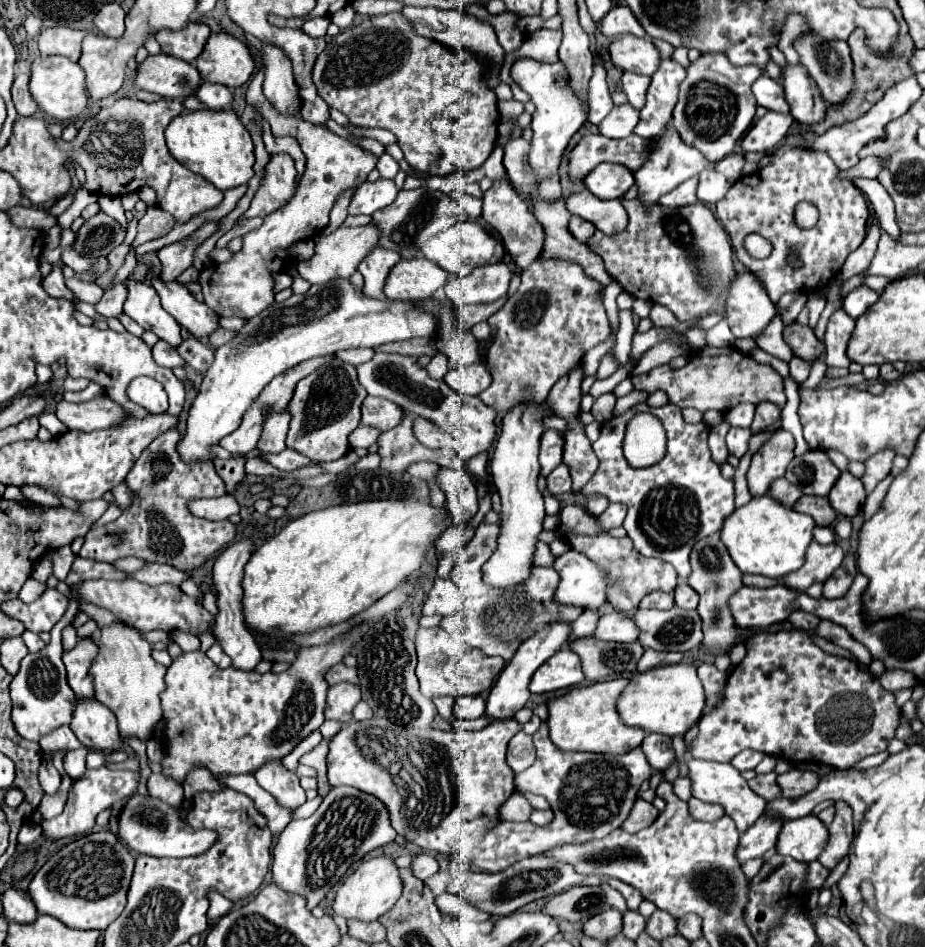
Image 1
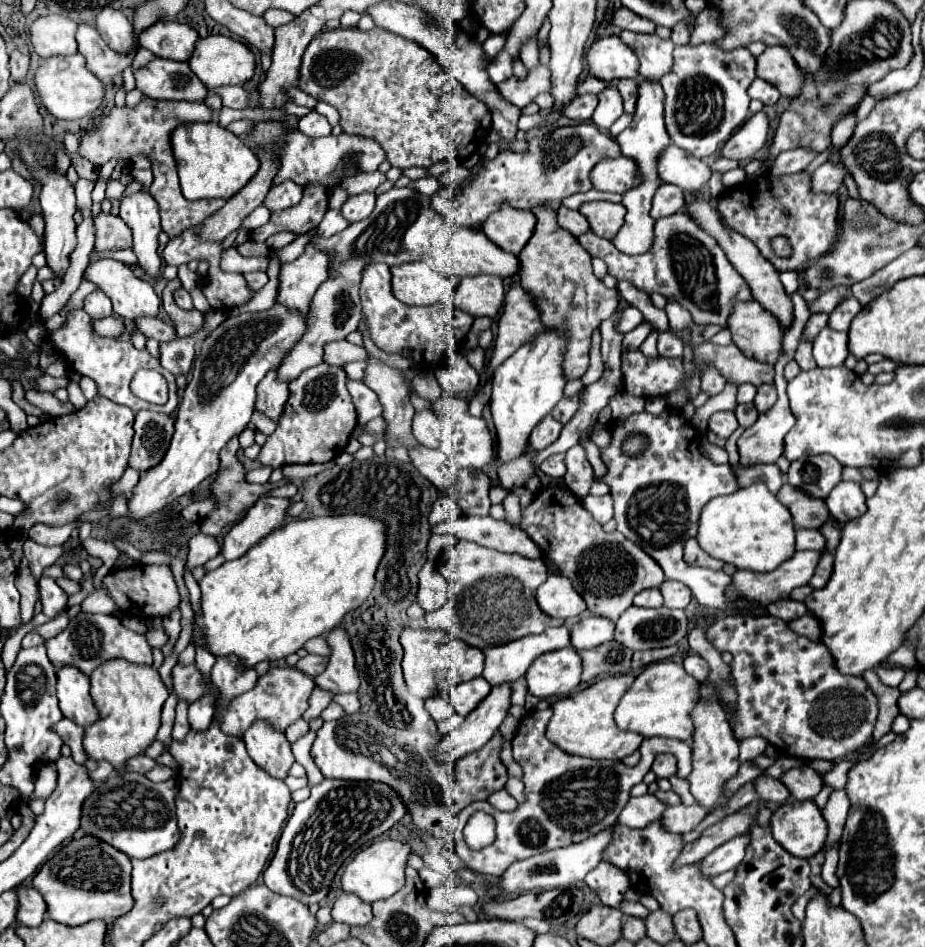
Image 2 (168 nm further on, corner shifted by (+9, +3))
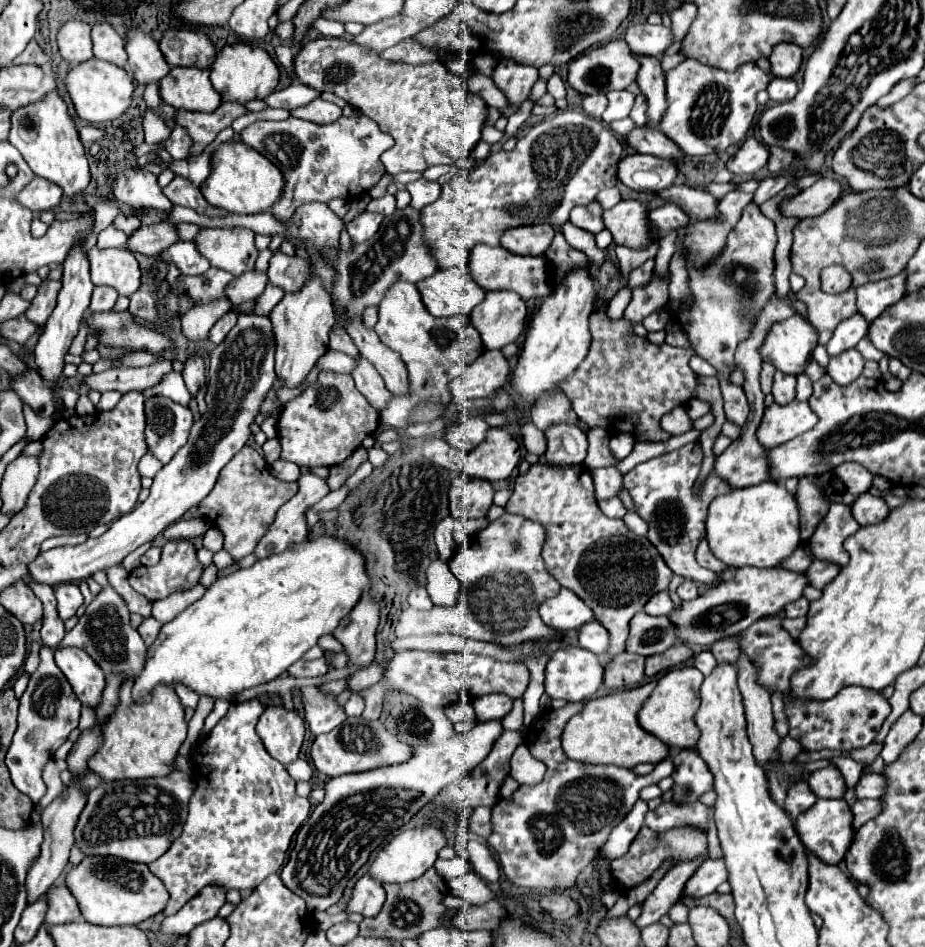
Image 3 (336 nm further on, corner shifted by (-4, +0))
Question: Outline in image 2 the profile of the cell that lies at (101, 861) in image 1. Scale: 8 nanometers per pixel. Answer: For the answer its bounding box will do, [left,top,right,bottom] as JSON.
[32,835,134,925]

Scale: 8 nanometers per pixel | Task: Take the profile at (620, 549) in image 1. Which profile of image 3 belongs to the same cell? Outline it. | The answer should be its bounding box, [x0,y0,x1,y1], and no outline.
[505,464,673,662]

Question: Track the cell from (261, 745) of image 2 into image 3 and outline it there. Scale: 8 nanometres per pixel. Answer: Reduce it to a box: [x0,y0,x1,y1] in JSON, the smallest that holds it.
[257,704,305,764]

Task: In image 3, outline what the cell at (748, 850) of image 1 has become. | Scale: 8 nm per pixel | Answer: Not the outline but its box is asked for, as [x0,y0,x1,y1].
[683,860,727,898]

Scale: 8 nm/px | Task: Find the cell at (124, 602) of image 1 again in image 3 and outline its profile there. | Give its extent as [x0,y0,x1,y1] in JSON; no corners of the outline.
[129,540,203,602]

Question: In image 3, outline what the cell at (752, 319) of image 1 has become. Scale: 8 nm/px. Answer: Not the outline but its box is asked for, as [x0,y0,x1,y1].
[763,314,817,374]

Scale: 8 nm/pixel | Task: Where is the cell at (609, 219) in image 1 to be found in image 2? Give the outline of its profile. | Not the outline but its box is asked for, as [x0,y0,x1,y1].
[578,201,624,239]

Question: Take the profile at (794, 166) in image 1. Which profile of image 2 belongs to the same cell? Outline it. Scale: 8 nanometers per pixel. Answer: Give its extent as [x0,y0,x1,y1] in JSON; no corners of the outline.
[716,173,838,271]

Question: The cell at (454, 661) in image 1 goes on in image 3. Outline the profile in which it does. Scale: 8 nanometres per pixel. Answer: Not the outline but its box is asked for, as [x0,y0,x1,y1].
[361,650,529,720]

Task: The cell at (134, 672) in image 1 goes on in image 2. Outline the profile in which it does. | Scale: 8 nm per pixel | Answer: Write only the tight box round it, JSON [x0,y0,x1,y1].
[84,659,170,767]

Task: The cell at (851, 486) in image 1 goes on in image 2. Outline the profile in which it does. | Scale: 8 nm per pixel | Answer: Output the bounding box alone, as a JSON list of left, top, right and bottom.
[824,481,866,523]

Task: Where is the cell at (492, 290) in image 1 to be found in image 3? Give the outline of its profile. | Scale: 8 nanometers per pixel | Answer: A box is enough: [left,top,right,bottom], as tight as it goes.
[471,290,527,350]

